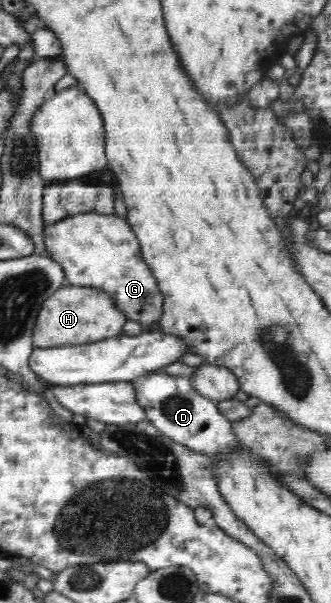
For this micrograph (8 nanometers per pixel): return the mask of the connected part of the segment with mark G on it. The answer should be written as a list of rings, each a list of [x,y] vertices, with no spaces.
[[[79,213],[73,217],[63,218],[54,224],[43,225],[42,233],[47,255],[63,266],[65,278],[69,283],[76,286],[103,288],[114,298],[115,305],[123,310],[128,320],[137,321],[141,326],[155,322],[157,325],[162,314],[164,297],[155,276],[142,258],[139,240],[125,218],[101,213]]]

